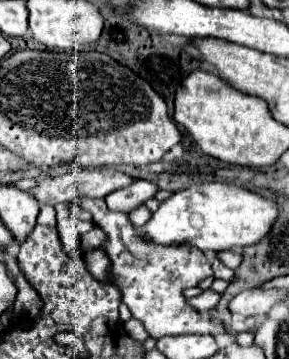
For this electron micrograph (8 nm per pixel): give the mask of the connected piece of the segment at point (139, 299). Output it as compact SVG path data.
M80 199L84 211L92 213L94 225L106 233L106 251L110 259L108 281L122 291L122 301L128 305L132 317L140 319L146 325L150 337L160 339L166 335L184 335L184 333L224 333L220 323L212 323L206 313L194 313L182 295L184 289L196 287L202 279L212 275L210 259L206 253L186 245L154 245L136 235L134 225L128 221L126 213L108 211L104 199Z

